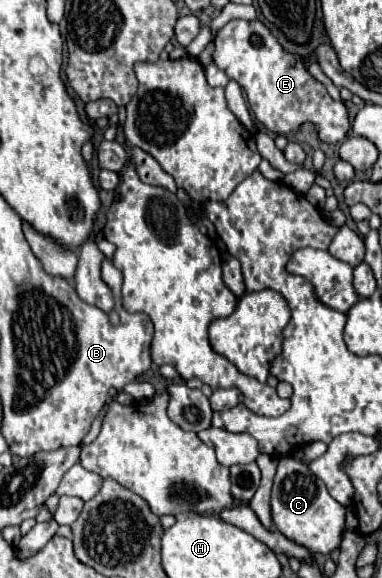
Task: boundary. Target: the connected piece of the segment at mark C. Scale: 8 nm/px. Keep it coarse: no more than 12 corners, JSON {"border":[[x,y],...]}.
{"border":[[280,459],[274,527],[308,551],[342,543],[346,509],[302,461]]}

